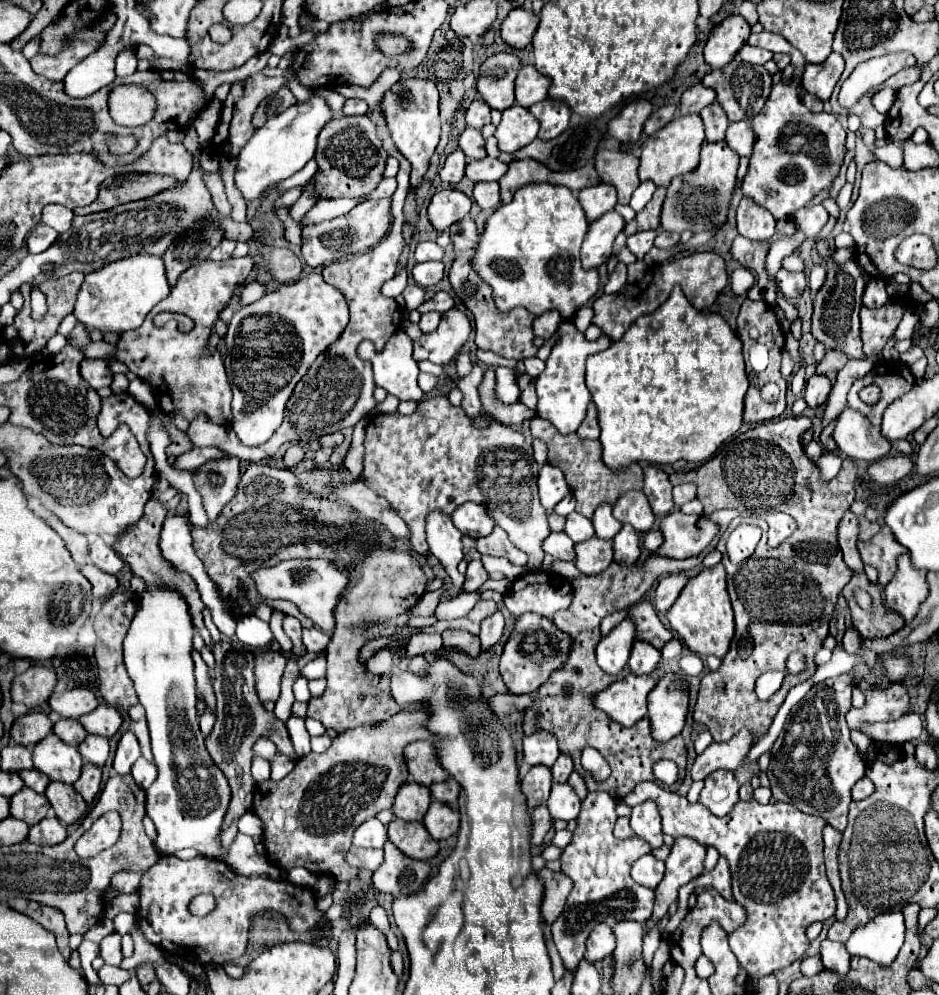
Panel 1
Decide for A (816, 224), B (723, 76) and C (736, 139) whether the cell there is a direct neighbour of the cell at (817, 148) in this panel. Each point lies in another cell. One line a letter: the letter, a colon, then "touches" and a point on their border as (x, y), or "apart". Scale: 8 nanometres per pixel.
A: touches (796, 212)
B: touches (763, 105)
C: touches (752, 128)

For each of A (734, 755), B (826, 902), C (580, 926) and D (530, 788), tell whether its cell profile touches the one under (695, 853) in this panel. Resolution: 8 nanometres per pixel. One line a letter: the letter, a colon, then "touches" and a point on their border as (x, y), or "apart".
A: apart
B: touches (693, 840)
C: touches (652, 908)
D: apart

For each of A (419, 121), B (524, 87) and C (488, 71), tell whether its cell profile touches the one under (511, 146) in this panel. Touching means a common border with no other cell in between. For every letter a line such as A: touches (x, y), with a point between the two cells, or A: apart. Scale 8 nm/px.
A: apart
B: touches (521, 105)
C: touches (509, 107)

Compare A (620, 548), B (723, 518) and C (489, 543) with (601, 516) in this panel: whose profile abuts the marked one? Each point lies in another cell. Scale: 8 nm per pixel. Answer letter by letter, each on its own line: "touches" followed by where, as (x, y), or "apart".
A: touches (618, 532)
B: apart
C: apart

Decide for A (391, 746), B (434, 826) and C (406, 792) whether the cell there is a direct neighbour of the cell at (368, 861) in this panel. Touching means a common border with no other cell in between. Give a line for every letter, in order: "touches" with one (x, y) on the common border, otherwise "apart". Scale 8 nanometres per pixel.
A: touches (350, 863)
B: apart
C: apart

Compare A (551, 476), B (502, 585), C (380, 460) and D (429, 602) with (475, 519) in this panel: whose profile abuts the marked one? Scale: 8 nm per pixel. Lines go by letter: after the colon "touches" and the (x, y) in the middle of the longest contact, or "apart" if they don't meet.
A: apart
B: apart
C: touches (479, 504)
D: apart

